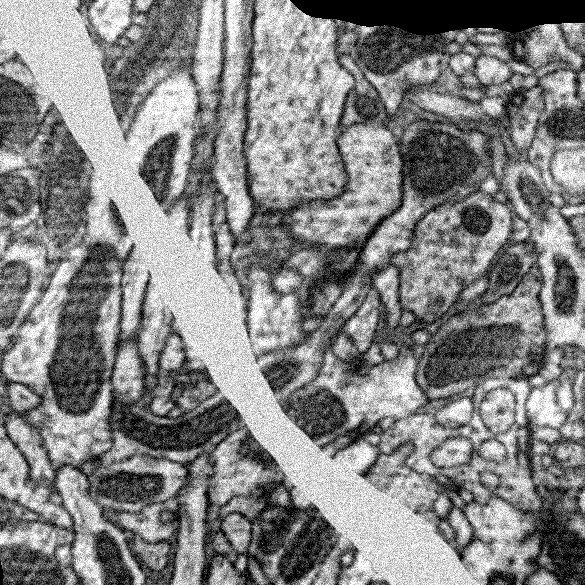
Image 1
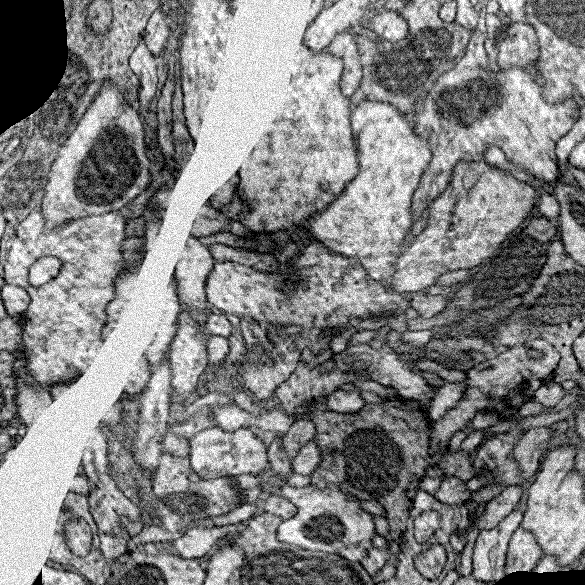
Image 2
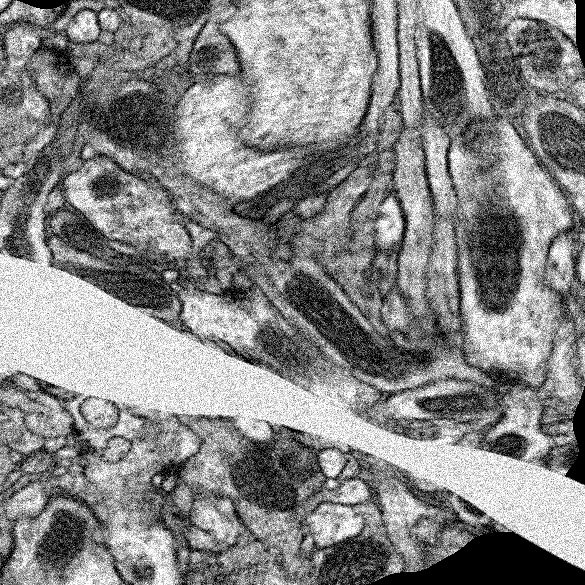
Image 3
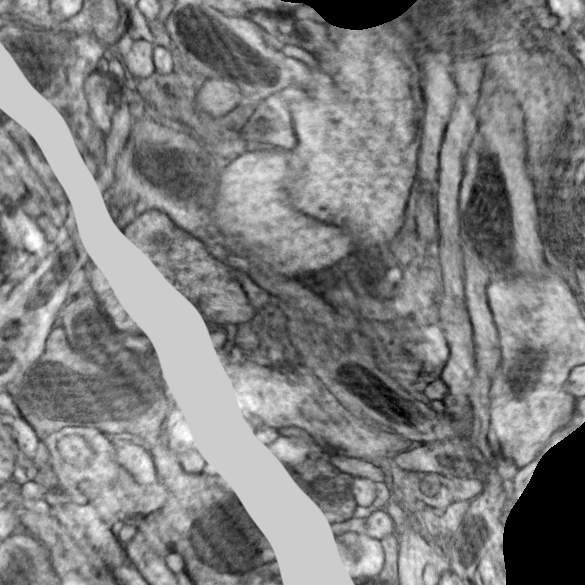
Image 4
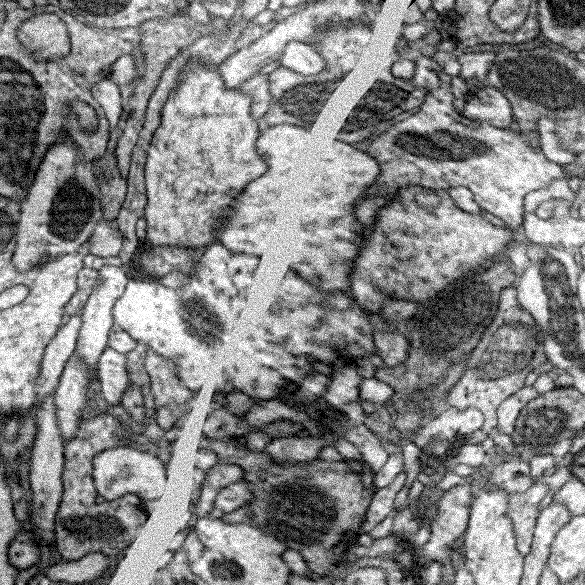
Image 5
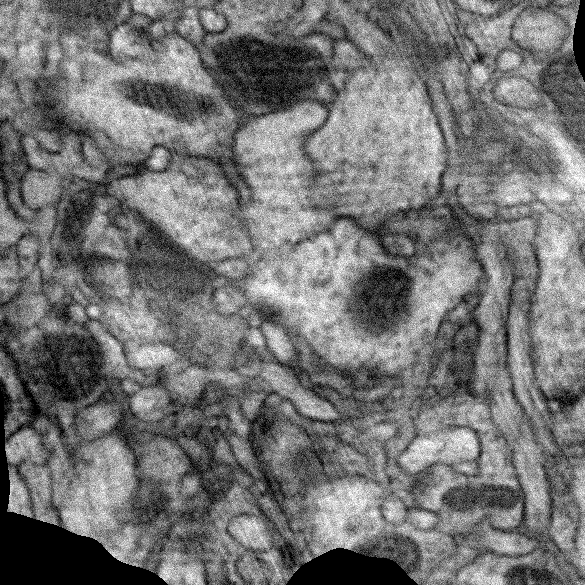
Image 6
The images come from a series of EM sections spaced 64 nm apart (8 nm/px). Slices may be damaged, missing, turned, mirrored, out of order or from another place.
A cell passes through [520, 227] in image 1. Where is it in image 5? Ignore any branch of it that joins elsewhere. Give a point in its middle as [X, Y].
[515, 254]

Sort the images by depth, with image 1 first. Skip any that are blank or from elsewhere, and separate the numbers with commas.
1, 3, 4, 2, 5, 6

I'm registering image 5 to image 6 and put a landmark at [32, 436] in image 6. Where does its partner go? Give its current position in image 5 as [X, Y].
[564, 487]

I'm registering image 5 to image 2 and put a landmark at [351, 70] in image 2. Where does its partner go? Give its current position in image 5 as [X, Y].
[266, 100]

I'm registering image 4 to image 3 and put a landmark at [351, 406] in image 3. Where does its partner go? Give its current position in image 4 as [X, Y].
[383, 454]

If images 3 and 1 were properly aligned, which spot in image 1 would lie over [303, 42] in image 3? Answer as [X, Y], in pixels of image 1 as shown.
[302, 108]

